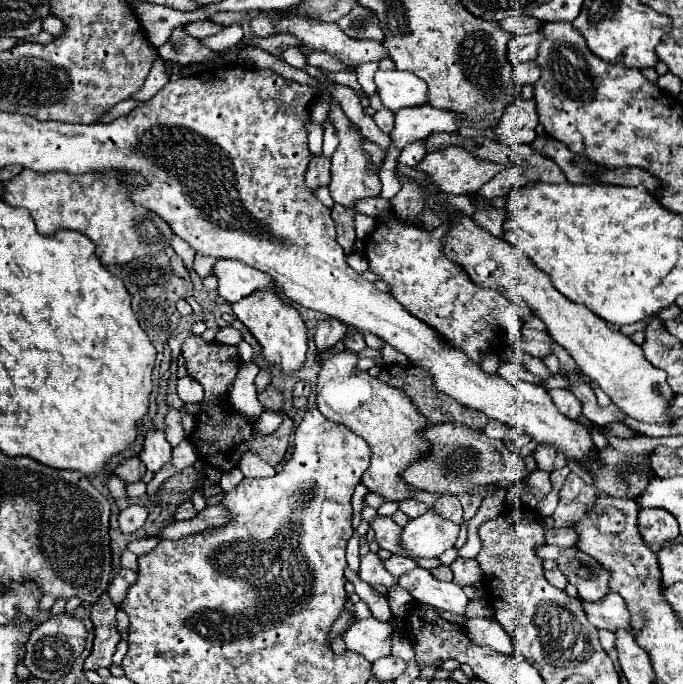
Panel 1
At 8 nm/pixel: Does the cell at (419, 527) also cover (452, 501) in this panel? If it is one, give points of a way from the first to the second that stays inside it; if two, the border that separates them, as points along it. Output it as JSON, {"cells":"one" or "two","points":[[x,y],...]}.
{"cells":"two","points":[[430,508],[442,516],[442,518],[447,518],[460,525]]}

